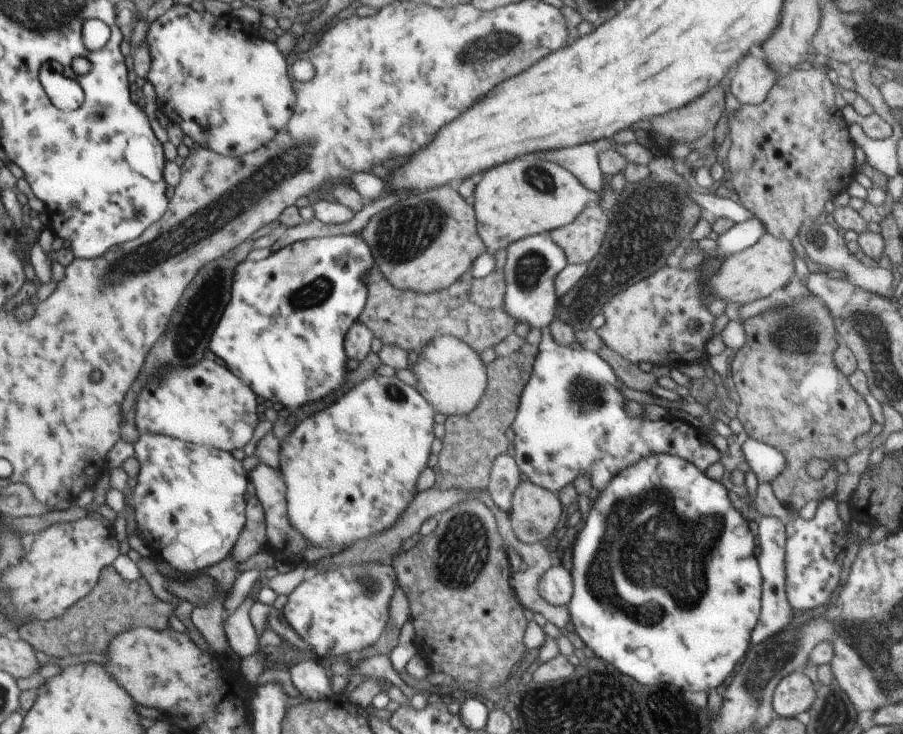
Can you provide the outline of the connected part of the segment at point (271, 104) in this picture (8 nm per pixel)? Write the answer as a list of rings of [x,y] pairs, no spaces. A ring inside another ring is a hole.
[[[174,3],[147,28],[147,37],[145,37],[144,42],[147,44],[151,60],[146,80],[149,80],[150,84],[154,86],[158,108],[172,123],[178,124],[184,134],[190,136],[195,143],[200,143],[214,152],[219,152],[226,156],[247,155],[248,152],[254,152],[256,148],[263,147],[264,144],[269,143],[276,136],[276,133],[283,129],[284,125],[290,120],[295,107],[295,92],[290,78],[291,62],[284,60],[284,56],[276,47],[275,42],[258,38],[258,36],[251,36],[244,32],[240,25],[239,21],[234,21],[228,16],[216,18],[214,14],[208,11],[197,12],[190,5]]]

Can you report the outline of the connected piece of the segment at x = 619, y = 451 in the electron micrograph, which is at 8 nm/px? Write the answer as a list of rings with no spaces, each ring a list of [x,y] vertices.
[[[549,326],[541,332],[533,371],[521,392],[517,413],[511,424],[515,434],[513,459],[528,480],[550,492],[558,493],[581,472],[588,472],[591,484],[600,492],[616,473],[648,455],[676,455],[704,472],[708,466],[720,460],[722,454],[698,427],[689,426],[682,419],[672,416],[653,422],[628,413],[630,404],[618,391],[620,383],[623,383],[615,377],[610,365],[597,352],[582,348],[572,350],[556,344],[550,335]]]

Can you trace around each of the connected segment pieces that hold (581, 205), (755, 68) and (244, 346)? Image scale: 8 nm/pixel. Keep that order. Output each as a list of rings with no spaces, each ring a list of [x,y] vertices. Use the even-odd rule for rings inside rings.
[[[526,156],[514,160],[512,164],[502,164],[500,168],[491,168],[484,172],[482,180],[475,186],[471,204],[474,207],[477,229],[486,245],[486,251],[494,255],[500,248],[517,240],[540,233],[549,233],[558,227],[570,224],[586,206],[599,202],[604,195],[604,185],[600,193],[588,190],[578,179],[562,166],[553,162],[540,160],[536,156]]]
[[[748,53],[738,62],[730,92],[741,105],[759,105],[767,99],[776,81],[775,70],[762,58]]]
[[[360,234],[298,241],[270,253],[264,260],[240,263],[235,268],[230,298],[211,336],[209,349],[216,357],[222,358],[228,370],[243,380],[252,392],[262,396],[268,405],[276,402],[282,404],[284,414],[288,414],[288,408],[294,410],[308,402],[322,400],[324,396],[336,392],[348,374],[345,336],[350,327],[358,322],[367,303],[367,274],[374,266],[371,248]],[[268,320],[282,320],[286,324],[282,330],[278,326],[270,330],[270,326],[266,326]]]

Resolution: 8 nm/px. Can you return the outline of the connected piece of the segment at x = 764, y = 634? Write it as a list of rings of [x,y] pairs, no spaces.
[[[762,517],[757,521],[760,542],[760,551],[757,561],[763,576],[761,611],[758,622],[751,634],[751,643],[758,645],[790,627],[793,608],[789,603],[786,592],[786,567],[785,567],[785,546],[787,545],[785,522],[776,517]]]

